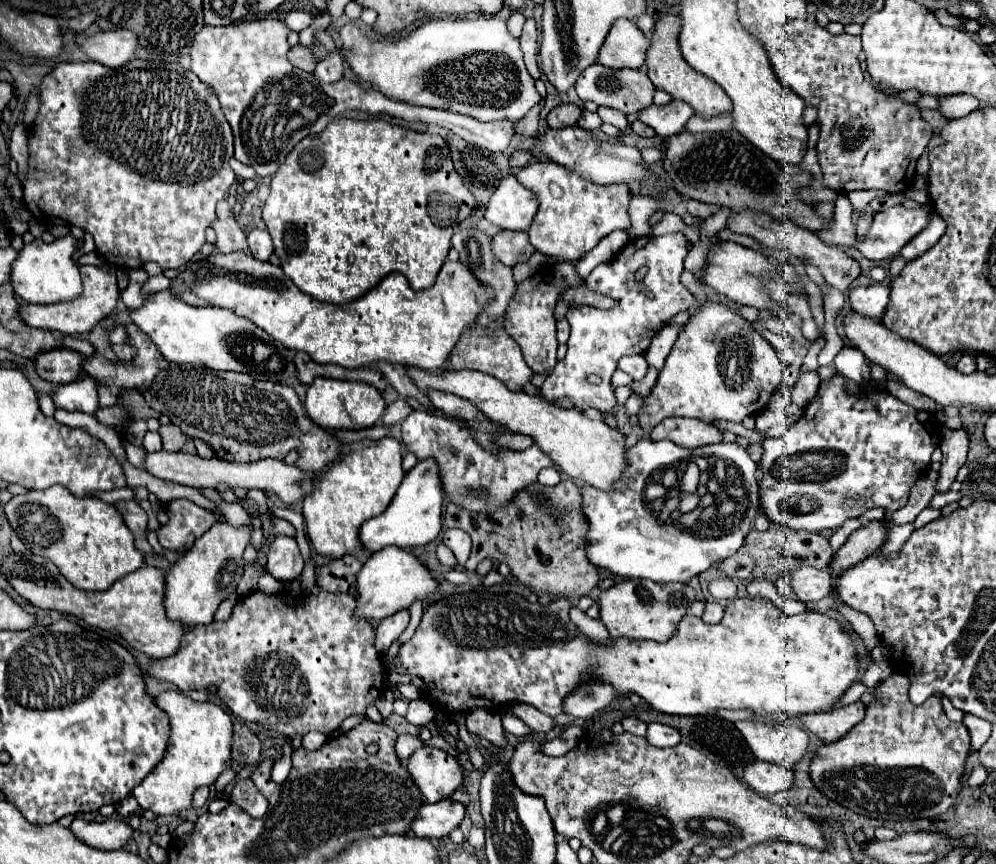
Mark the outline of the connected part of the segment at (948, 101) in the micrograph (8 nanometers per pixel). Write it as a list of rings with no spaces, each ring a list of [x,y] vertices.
[[[944,96],[940,98],[940,106],[938,106],[938,112],[952,120],[952,118],[960,118],[960,116],[966,116],[968,112],[972,112],[976,106],[980,106],[980,102],[972,96]]]

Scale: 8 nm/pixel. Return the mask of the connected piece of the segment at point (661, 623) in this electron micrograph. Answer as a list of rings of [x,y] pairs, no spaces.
[[[624,580],[604,590],[598,598],[600,620],[608,628],[612,638],[626,640],[654,640],[666,642],[672,638],[676,624],[684,616],[686,608],[696,600],[694,590],[688,584],[656,584],[652,580]]]

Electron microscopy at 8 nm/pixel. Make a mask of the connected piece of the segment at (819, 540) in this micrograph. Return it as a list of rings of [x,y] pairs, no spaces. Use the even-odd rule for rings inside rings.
[[[772,524],[768,530],[758,532],[750,530],[740,552],[730,556],[728,560],[720,562],[720,572],[728,578],[738,578],[738,580],[756,580],[756,578],[774,578],[788,574],[792,568],[802,568],[802,566],[812,566],[812,568],[828,568],[832,560],[832,548],[828,540],[818,534],[818,532],[796,532],[790,528],[784,528],[782,524]]]

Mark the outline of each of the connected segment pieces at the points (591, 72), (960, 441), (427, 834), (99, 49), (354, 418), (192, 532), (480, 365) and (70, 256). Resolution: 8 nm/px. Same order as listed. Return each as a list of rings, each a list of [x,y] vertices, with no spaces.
[[[592,64],[576,80],[576,92],[578,92],[580,100],[584,100],[584,102],[592,100],[598,106],[616,108],[626,116],[636,114],[652,104],[652,82],[640,70],[610,70],[600,64]]]
[[[942,428],[942,468],[940,468],[940,478],[938,478],[938,492],[946,492],[950,484],[956,478],[956,472],[962,464],[966,464],[966,456],[970,450],[970,440],[968,440],[968,430],[958,428],[958,430],[946,430]]]
[[[440,800],[436,804],[424,804],[412,822],[412,834],[420,838],[446,838],[460,826],[466,808],[454,800]]]
[[[112,30],[112,32],[96,32],[90,38],[82,38],[76,34],[84,52],[90,60],[100,62],[108,68],[124,66],[128,60],[136,58],[136,50],[140,48],[138,36],[132,30]]]
[[[316,378],[306,390],[304,406],[310,420],[326,430],[370,428],[384,414],[384,398],[376,388],[362,382],[342,382],[342,380],[332,380],[332,378]]]
[[[172,500],[166,508],[170,522],[158,530],[158,540],[166,550],[190,548],[192,542],[218,520],[216,512],[204,510],[190,500]]]
[[[474,326],[466,328],[452,350],[450,362],[452,362],[452,370],[478,370],[490,374],[498,378],[512,392],[522,392],[524,384],[528,384],[534,376],[532,368],[528,368],[528,364],[522,358],[520,346],[504,330],[494,330],[492,334],[488,334],[488,330],[480,330]]]
[[[64,236],[50,244],[36,238],[32,244],[26,244],[18,252],[16,262],[12,264],[10,280],[16,296],[28,304],[56,304],[78,298],[82,294],[82,278],[80,278],[80,266],[74,260],[76,252],[78,252],[78,238],[74,236]]]

